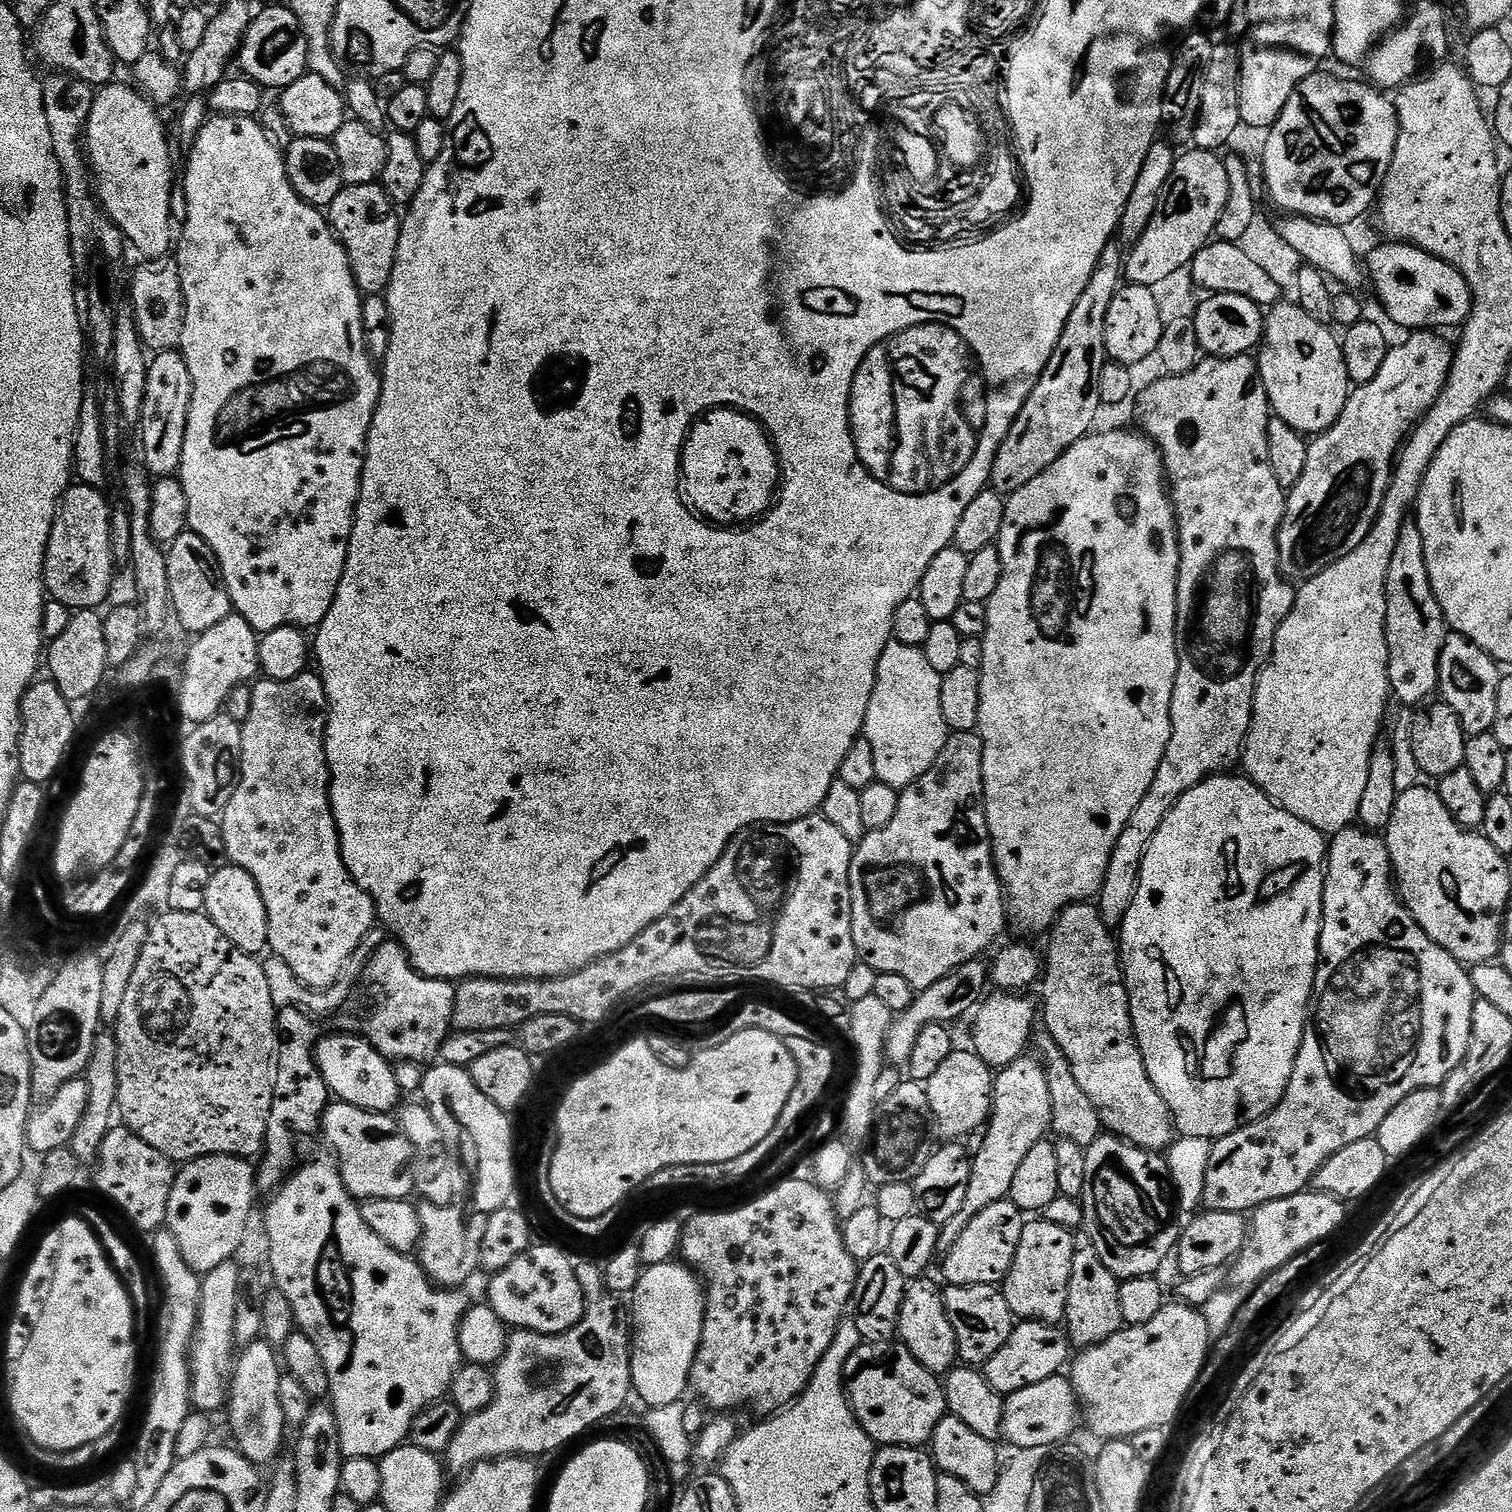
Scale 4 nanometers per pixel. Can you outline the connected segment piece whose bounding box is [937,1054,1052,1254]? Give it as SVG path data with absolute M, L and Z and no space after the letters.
M1020 1055L1012 1064L995 1073L992 1114L988 1121L989 1133L982 1150L971 1157L970 1186L966 1186L966 1199L962 1201L962 1210L940 1225L937 1253L943 1254L951 1250L954 1242L958 1242L962 1230L966 1230L973 1218L986 1210L986 1206L994 1206L994 1202L1011 1197L1014 1174L1018 1174L1018 1166L1022 1166L1026 1154L1049 1135L1052 1126L1050 1082L1046 1080L1043 1063L1036 1058L1031 1060L1029 1056Z

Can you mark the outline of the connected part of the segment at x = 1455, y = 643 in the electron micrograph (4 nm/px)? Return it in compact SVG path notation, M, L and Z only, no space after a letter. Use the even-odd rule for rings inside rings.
M1449 634L1444 639L1440 655L1438 692L1443 703L1450 705L1454 714L1458 714L1468 736L1491 732L1494 726L1494 714L1498 710L1498 686L1501 675L1501 665L1487 656L1474 642L1455 634Z

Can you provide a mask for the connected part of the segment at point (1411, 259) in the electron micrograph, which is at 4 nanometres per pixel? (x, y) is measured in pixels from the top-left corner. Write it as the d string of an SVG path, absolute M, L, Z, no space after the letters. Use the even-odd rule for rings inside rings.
M1384 242L1381 248L1373 250L1366 256L1366 276L1370 281L1370 288L1376 291L1384 312L1400 328L1404 330L1445 330L1467 324L1472 313L1472 291L1466 278L1452 264L1445 260L1423 252L1411 242Z

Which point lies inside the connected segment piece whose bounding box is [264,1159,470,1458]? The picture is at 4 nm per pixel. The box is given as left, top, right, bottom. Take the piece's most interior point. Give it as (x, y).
(390, 1339)

